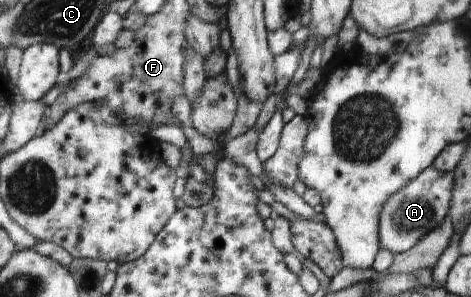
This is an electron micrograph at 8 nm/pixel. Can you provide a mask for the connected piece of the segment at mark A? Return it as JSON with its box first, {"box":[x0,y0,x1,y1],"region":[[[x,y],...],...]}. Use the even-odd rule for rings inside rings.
{"box":[381,166,454,254],"region":[[[429,166],[408,185],[385,202],[381,214],[381,247],[398,254],[411,249],[448,215],[454,184],[454,171],[442,172]]]}

